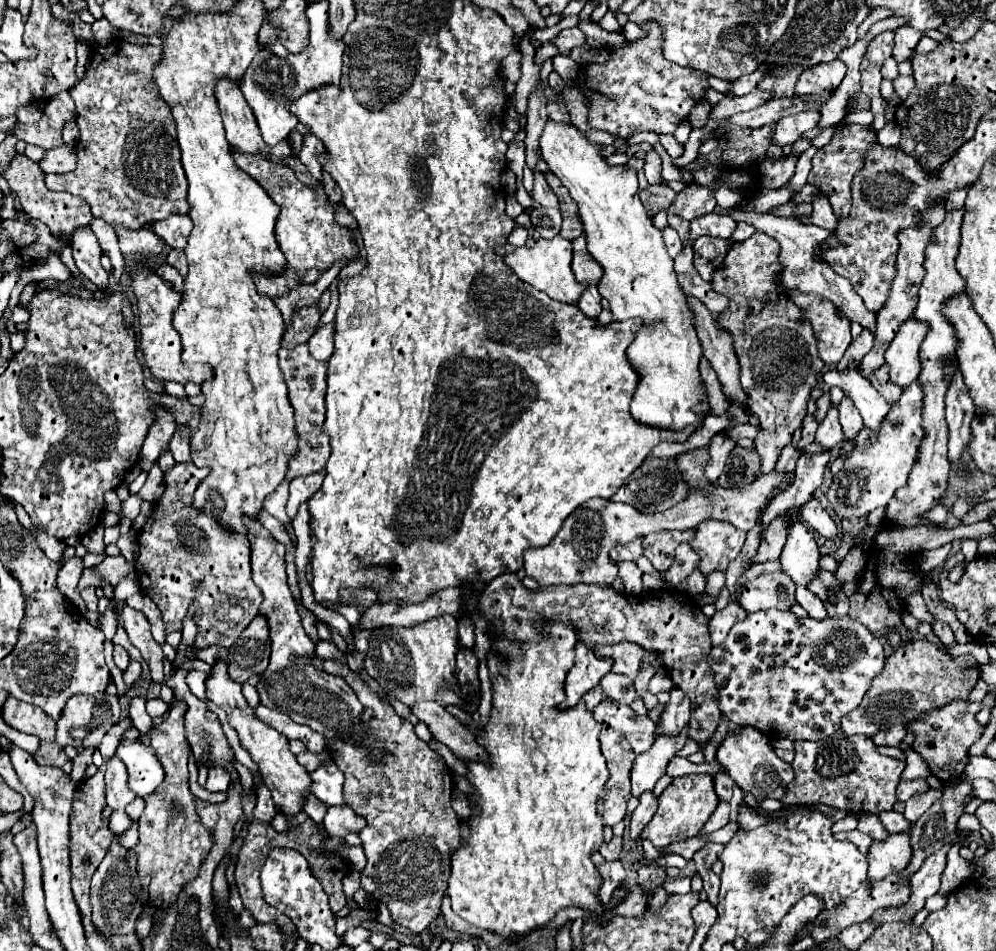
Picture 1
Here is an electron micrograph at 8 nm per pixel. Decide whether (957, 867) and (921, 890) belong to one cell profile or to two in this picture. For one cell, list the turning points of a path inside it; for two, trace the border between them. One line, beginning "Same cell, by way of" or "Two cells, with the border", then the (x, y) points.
Two cells, with the border (937, 894), (941, 887), (942, 873), (944, 872), (944, 869), (947, 865), (947, 852), (949, 851), (949, 846)

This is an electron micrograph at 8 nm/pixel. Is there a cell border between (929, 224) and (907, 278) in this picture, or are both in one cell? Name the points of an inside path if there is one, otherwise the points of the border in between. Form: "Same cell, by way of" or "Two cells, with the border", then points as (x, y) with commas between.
Same cell, by way of (912, 250)

